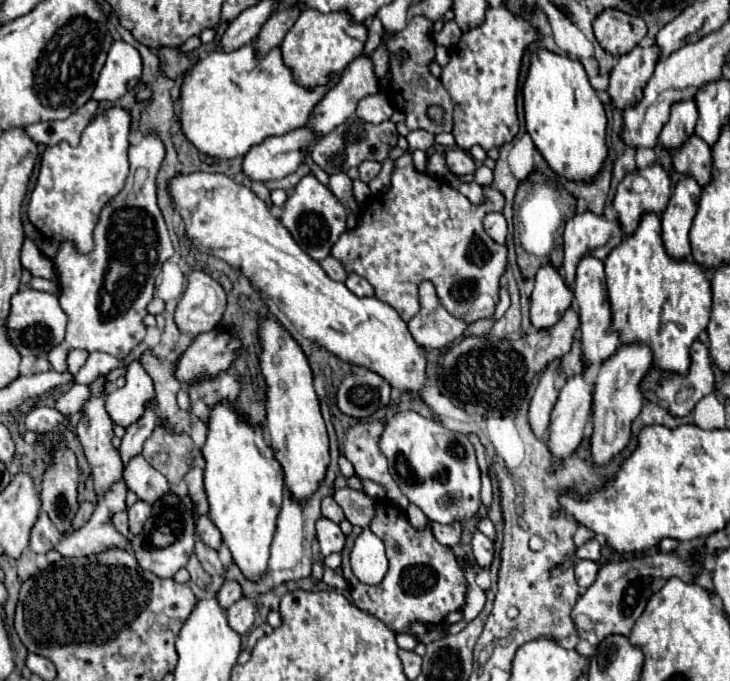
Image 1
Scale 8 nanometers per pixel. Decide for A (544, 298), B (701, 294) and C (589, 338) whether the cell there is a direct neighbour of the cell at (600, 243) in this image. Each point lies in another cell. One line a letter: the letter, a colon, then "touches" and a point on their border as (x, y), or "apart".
A: touches (564, 281)
B: touches (614, 247)
C: touches (578, 265)

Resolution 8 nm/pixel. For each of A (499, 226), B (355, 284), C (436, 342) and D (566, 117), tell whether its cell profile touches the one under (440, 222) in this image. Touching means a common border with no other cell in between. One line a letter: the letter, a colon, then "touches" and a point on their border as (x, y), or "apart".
A: touches (486, 231)
B: touches (366, 280)
C: touches (438, 298)
D: apart

